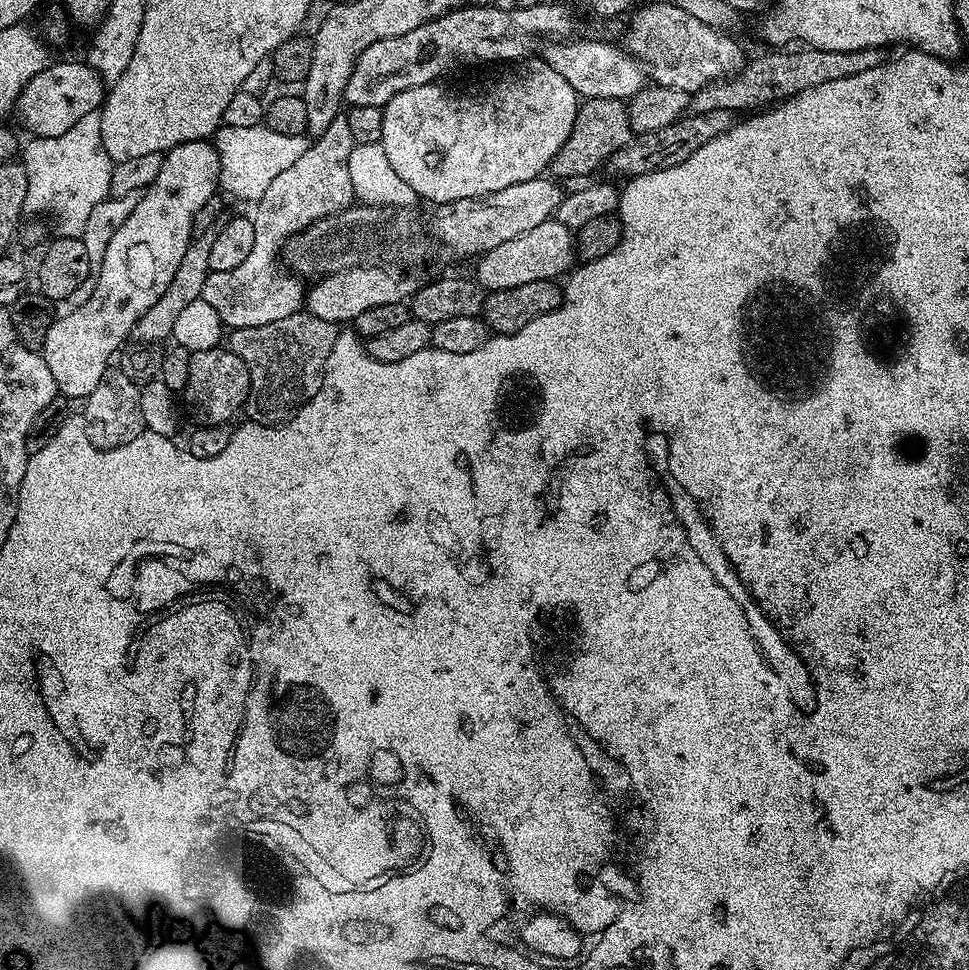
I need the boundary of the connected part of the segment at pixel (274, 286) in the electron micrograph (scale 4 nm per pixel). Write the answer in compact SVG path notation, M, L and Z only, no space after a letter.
M254 234L254 247L250 255L234 270L210 272L206 278L200 299L205 300L218 312L225 329L266 326L266 322L278 322L278 318L290 318L306 304L306 284L296 276L280 272L276 259L284 251L288 239L268 240L268 234Z

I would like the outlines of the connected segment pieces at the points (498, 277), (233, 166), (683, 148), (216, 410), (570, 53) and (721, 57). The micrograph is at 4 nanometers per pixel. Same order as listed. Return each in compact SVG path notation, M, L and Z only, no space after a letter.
M553 218L542 222L542 226L534 226L534 230L526 230L526 234L518 234L518 238L510 238L510 242L502 242L502 246L494 246L494 250L483 253L475 261L474 279L488 292L510 290L510 286L523 286L526 282L563 277L572 271L577 260L573 229L559 224Z
M263 124L233 128L221 126L214 133L214 143L220 151L219 187L229 197L238 196L249 202L260 200L262 194L266 194L266 186L270 186L270 182L274 182L274 178L278 178L278 174L282 174L286 166L291 166L309 145L304 136L278 134Z
M726 110L685 114L670 126L662 126L662 130L633 135L631 142L619 148L608 159L606 171L612 176L631 178L650 174L654 170L678 166L678 162L686 162L686 158L690 158L690 154L694 154L694 150L698 150L698 146L704 146L706 142L710 142L710 138L721 136L725 130L732 127L733 123L733 113Z
M217 346L192 353L190 378L186 378L182 400L188 403L197 425L228 424L231 416L247 405L248 391L251 388L250 370L246 362L242 362L242 358L238 358L238 354L234 354L231 348Z
M564 38L559 42L548 42L542 53L545 64L550 65L570 86L574 86L577 97L593 100L594 98L614 98L627 101L646 87L646 72L631 55L619 52L600 40L576 40Z
M671 2L648 4L629 22L628 48L627 51L642 62L651 83L689 94L739 72L746 63L746 55L732 34L698 22L694 14L678 10Z

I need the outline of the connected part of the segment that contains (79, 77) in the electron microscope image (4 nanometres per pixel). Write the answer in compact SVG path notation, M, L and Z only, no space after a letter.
M64 60L61 64L52 62L47 68L42 69L40 73L26 82L16 100L14 112L20 115L21 122L32 131L33 137L57 136L58 134L66 134L66 130L70 130L70 126L74 126L74 122L86 118L86 114L97 111L103 105L105 95L105 82L100 79L98 73L87 62L80 62L80 64L75 64L72 60Z

